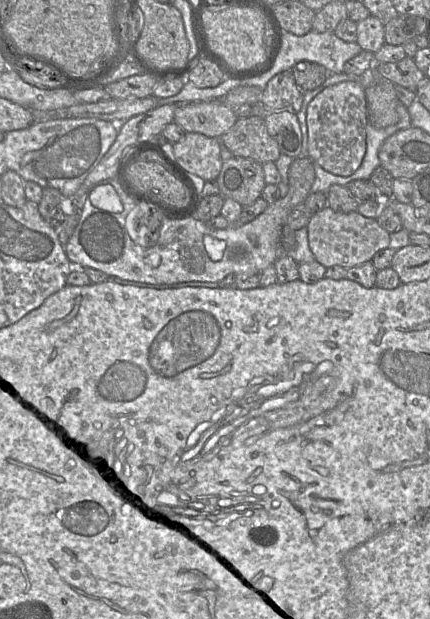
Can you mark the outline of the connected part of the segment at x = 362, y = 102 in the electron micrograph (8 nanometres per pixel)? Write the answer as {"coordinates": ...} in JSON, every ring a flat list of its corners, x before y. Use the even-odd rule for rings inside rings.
{"coordinates":[[344,81,323,89,309,103,306,121,309,157,330,173,352,175,366,152,368,117,364,86,357,81]]}

